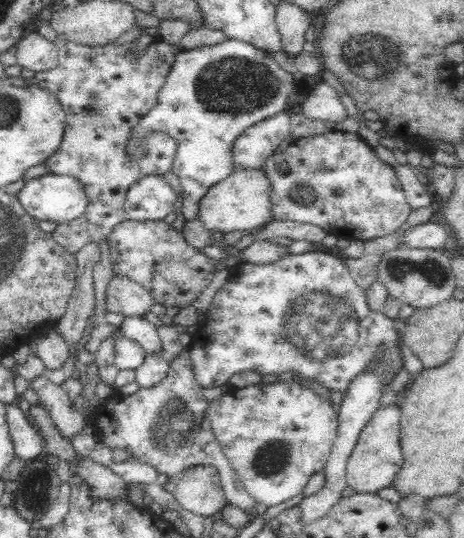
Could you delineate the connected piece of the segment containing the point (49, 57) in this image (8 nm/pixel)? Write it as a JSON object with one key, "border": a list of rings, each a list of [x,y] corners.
{"border":[[[28,31],[18,42],[16,60],[22,68],[28,68],[35,73],[52,70],[58,62],[58,52],[55,42],[50,42],[38,32]]]}

